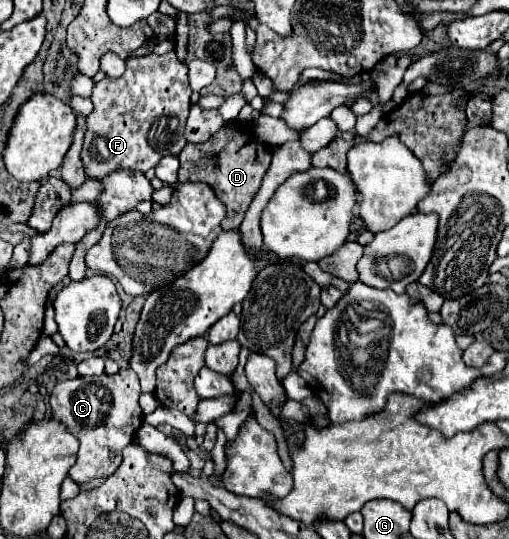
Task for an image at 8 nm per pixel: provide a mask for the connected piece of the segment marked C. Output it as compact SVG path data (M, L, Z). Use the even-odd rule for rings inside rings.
M120 369L116 375L104 373L100 377L94 375L60 381L52 389L52 419L66 425L66 429L80 443L76 463L70 469L70 477L76 483L86 483L94 477L108 477L118 469L122 461L122 449L134 439L138 427L142 425L142 409L138 405L138 397L138 375L130 369Z

